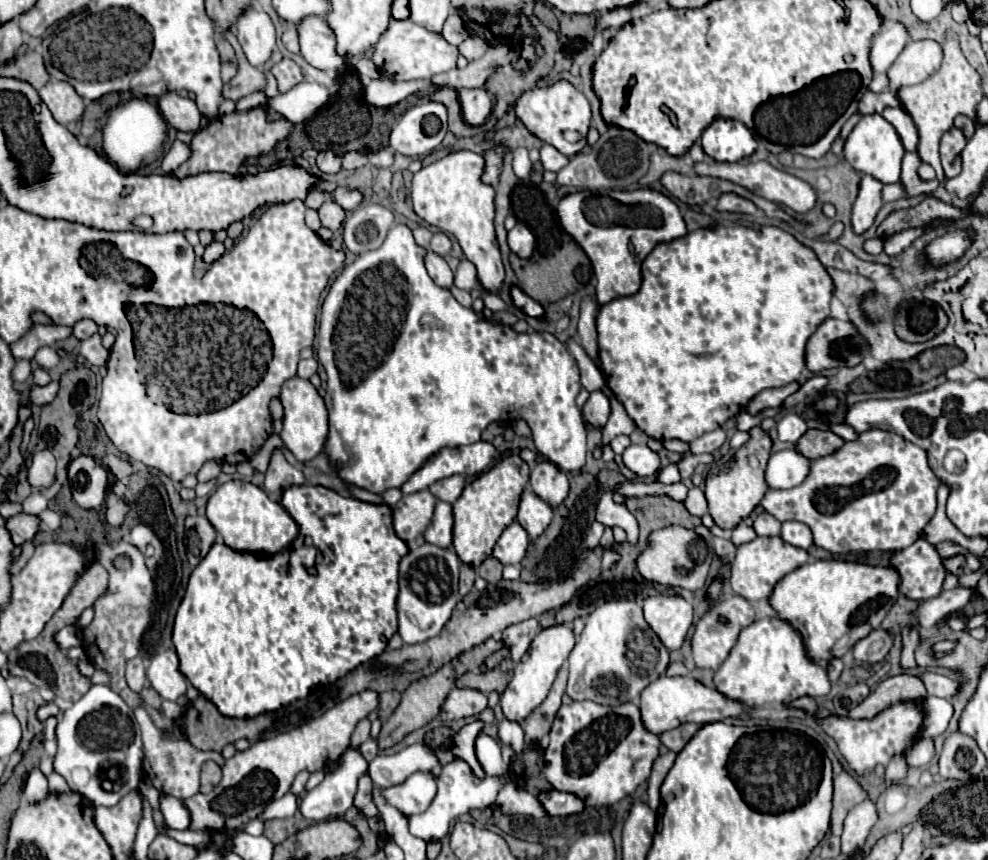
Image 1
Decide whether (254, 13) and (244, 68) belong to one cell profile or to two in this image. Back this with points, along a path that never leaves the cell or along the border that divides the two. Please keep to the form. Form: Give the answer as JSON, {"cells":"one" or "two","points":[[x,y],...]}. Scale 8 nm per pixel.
{"cells":"two","points":[[235,25],[237,30],[236,36],[238,36],[238,42],[242,47],[243,55],[246,55],[248,62],[250,62],[252,66],[262,68]]}

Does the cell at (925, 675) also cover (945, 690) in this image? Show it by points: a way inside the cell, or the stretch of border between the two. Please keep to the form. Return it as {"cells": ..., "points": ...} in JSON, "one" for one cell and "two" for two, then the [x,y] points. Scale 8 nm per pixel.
{"cells":"one","points":[[938,678]]}

